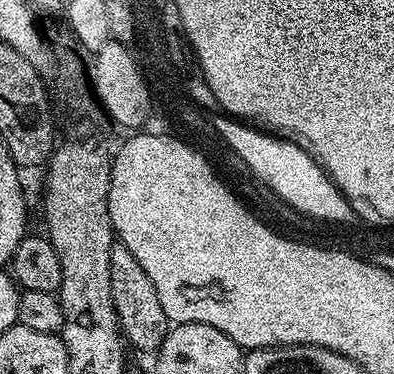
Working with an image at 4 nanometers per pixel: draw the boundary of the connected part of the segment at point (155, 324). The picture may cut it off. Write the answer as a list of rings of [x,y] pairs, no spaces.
[[[120,242],[114,243],[111,250],[111,298],[128,347],[149,354],[156,353],[163,338],[167,338],[171,322],[167,314],[163,314],[163,305],[159,302],[159,294],[155,294],[151,278],[144,272],[143,266],[135,262],[135,254],[131,254],[131,250]]]

